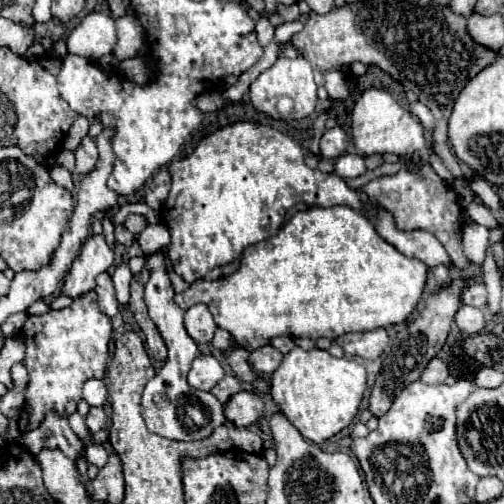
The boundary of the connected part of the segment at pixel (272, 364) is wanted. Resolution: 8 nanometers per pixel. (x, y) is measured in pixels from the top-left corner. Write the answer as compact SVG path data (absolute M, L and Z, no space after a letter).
M266 345L266 347L260 347L260 349L252 351L252 369L262 373L262 375L272 375L278 369L282 359L284 357L278 349Z

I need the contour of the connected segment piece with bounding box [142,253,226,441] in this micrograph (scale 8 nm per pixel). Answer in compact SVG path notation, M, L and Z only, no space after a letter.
M154 253L150 257L146 257L146 267L150 269L150 281L146 283L146 293L144 293L144 301L148 305L148 313L150 319L154 321L154 325L158 327L166 347L168 347L168 359L164 363L164 367L156 373L154 379L148 381L148 385L144 387L144 395L142 395L142 417L146 421L146 427L166 439L172 441L202 441L208 435L212 435L212 431L220 425L224 425L226 417L222 413L222 403L206 391L198 391L192 389L188 385L188 371L192 367L192 361L198 357L198 345L190 339L190 335L184 329L184 311L174 305L172 297L172 285L170 279L166 275L166 259L162 253Z

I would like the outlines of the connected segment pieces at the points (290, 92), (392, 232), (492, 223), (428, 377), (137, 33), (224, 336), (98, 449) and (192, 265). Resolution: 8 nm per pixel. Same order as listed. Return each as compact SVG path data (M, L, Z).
M280 57L272 67L262 71L256 81L252 81L248 95L250 95L252 105L258 111L268 113L274 119L280 119L280 115L276 111L276 99L282 97L282 95L288 95L288 97L294 99L294 119L308 117L310 113L314 113L314 107L316 107L316 101L318 101L316 83L314 83L314 69L304 57L296 57L296 59Z
M378 209L376 211L376 229L382 239L386 239L390 245L394 245L402 255L416 257L428 267L436 267L440 263L450 263L444 247L438 243L438 239L426 231L398 231L394 227L394 219L388 211Z
M472 203L472 205L468 205L468 209L466 209L468 213L470 213L470 217L478 223L478 225L484 225L486 229L502 229L502 225L494 219L494 215L492 215L492 211L486 207L486 205L482 205L482 203Z
M434 357L434 359L426 365L420 381L422 381L422 383L428 383L428 385L440 385L440 383L444 383L444 381L448 379L448 375L450 375L450 373L448 373L446 363L444 363L440 357Z
M130 7L124 17L116 19L116 33L118 33L118 43L116 43L114 55L118 61L124 61L128 57L136 57L138 51L146 45L144 29L138 23L138 19Z
M218 329L216 335L214 335L214 339L212 339L212 345L214 345L218 351L230 349L230 347L232 347L232 337L230 337L230 333L224 331L224 329Z
M94 443L94 445L86 447L86 459L88 459L88 463L92 463L96 467L104 467L108 461L108 453L100 443Z
M250 121L228 125L202 139L192 155L170 165L170 175L172 189L164 207L160 209L160 221L170 231L170 245L166 255L174 271L186 283L194 283L206 277L206 273L216 267L234 263L248 245L274 237L284 225L286 211L296 203L308 203L316 207L346 205L356 211L362 209L358 193L350 189L344 179L340 179L336 173L322 173L318 169L310 169L304 163L304 153L292 137L272 127L264 127Z

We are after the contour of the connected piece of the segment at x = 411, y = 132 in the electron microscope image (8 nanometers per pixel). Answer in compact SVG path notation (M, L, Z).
M366 89L352 109L352 142L346 151L362 157L374 153L396 153L410 159L414 159L414 153L418 153L420 165L430 163L430 155L434 153L434 145L428 145L426 135L432 135L432 131L426 129L408 109L400 107L390 93L382 89Z

